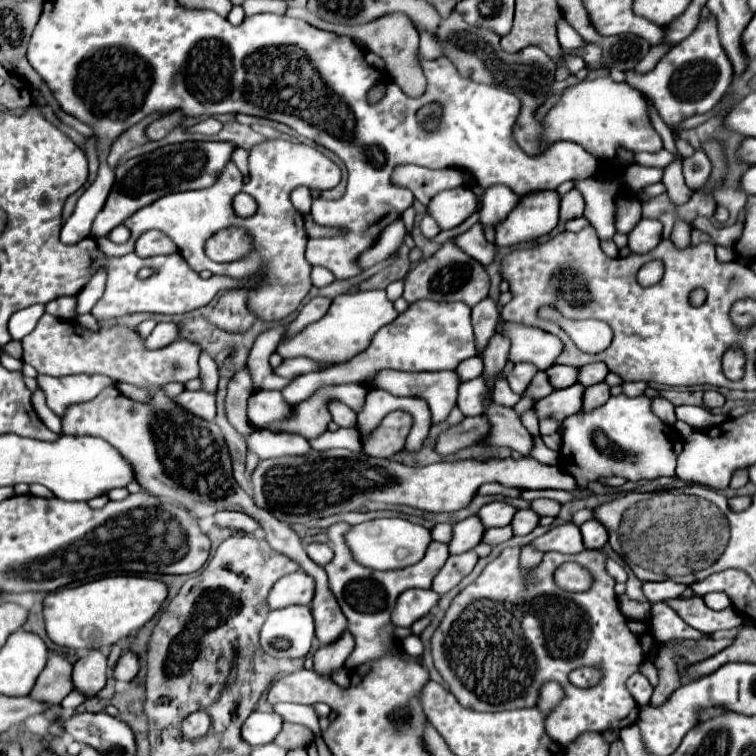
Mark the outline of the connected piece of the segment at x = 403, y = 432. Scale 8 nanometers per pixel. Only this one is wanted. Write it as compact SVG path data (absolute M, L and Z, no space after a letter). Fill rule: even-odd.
M390 412L382 424L372 432L370 440L366 440L366 444L362 444L362 450L370 456L392 456L394 452L400 452L404 448L404 440L408 436L410 424L402 422L404 412Z

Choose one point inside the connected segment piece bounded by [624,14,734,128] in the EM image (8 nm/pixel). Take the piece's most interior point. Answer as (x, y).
(691, 79)

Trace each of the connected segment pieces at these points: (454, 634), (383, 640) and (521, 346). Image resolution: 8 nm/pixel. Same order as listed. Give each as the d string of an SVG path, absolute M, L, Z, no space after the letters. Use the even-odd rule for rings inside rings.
M506 548L496 560L492 560L482 574L466 586L452 600L446 610L440 626L432 634L432 658L434 666L448 684L450 692L458 698L458 702L476 712L502 712L502 710L518 710L532 708L540 700L540 688L546 682L558 682L564 690L564 698L556 704L556 708L546 716L546 734L558 744L570 744L582 732L604 732L610 728L624 728L634 724L634 712L638 718L638 704L626 692L626 680L630 674L638 672L640 662L650 654L654 646L654 636L650 632L648 622L626 620L618 608L618 596L614 592L614 580L606 574L606 552L604 550L584 550L578 554L558 554L546 552L540 566L526 572L518 568L520 548ZM562 562L580 562L586 566L596 578L594 586L588 592L566 592L560 590L552 574ZM592 666L600 668L600 682L592 688L578 688L568 680L568 674L574 668Z
M336 522L330 528L326 528L328 540L334 548L334 560L330 564L326 564L324 570L328 574L330 590L334 592L344 616L348 618L348 628L356 640L354 652L346 658L346 668L356 668L358 664L376 660L378 656L386 654L390 648L396 648L396 650L400 648L398 640L392 634L394 626L390 622L390 612L394 608L394 602L408 588L430 588L434 576L440 572L440 568L444 566L444 562L448 558L448 550L444 550L446 544L442 544L442 542L430 542L424 558L420 562L416 562L414 566L378 572L378 570L370 570L370 568L362 568L360 564L354 564L350 550L344 544L346 528L350 528L350 524L346 524L346 522Z
M506 324L504 334L510 338L512 348L508 360L512 362L532 362L538 370L554 366L556 358L564 352L562 340L558 336L544 332L540 328L530 328L522 324Z

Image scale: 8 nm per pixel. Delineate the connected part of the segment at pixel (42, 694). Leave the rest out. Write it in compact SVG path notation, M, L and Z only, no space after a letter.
M52 654L28 696L32 700L40 700L42 704L48 704L48 706L60 704L72 692L70 668L72 668L72 664L64 656Z

